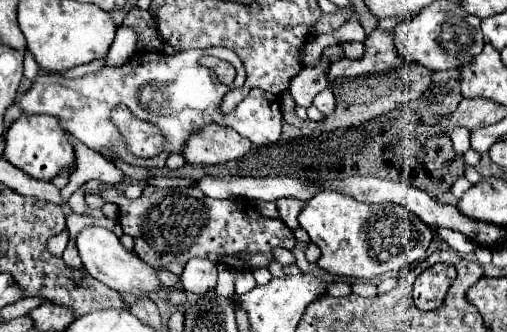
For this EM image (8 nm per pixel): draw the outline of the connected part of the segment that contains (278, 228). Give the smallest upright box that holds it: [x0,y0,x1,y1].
[100,186,294,276]

